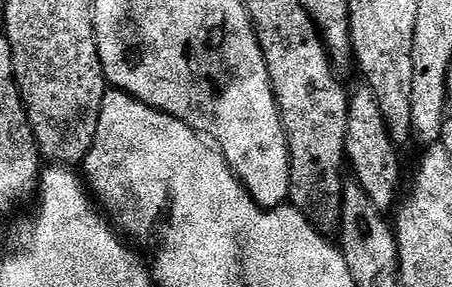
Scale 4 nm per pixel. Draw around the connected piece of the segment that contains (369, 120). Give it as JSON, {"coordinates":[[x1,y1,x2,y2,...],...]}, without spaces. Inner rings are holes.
{"coordinates":[[364,84,358,86,357,91,349,94,345,137,347,166,350,171,353,169,352,177,363,188,363,192,367,192,371,204,375,204,375,208,382,212,389,212,389,209,390,211,394,209,398,201,397,189,401,186,401,162,397,159,399,146,391,140,387,124,383,124,383,112,379,112,379,104,375,104,371,88],[393,201,395,201,394,206]]}

